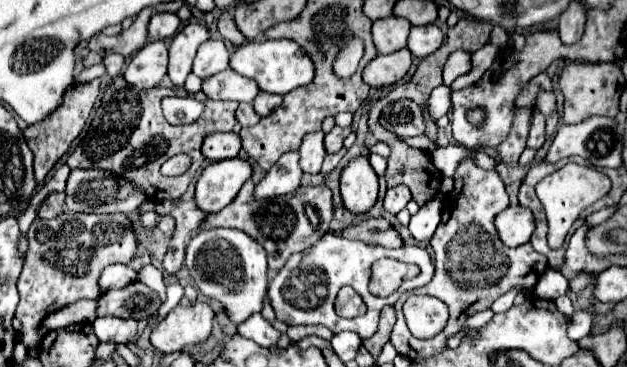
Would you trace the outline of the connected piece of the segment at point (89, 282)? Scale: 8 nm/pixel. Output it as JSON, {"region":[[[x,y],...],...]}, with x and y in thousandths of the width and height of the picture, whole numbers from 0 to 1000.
{"region":[[[104,572],[85,599],[56,594],[46,621],[46,687],[27,768],[33,823],[27,834],[27,866],[33,872],[30,926],[43,948],[62,932],[62,877],[123,817],[152,817],[161,801],[155,785],[161,736],[174,719],[206,719],[219,681],[219,654],[209,627],[209,605],[199,583],[120,583]]]}

